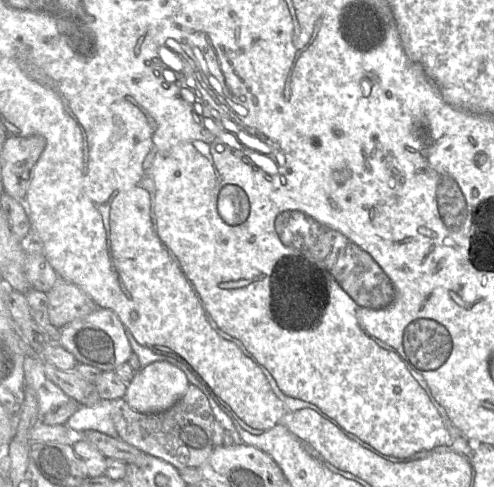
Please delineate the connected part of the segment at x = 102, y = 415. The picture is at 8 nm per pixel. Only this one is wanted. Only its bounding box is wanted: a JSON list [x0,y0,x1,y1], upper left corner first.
[66,399,118,438]

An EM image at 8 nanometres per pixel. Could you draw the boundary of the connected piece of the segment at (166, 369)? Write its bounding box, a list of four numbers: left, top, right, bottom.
[123,360,189,413]

